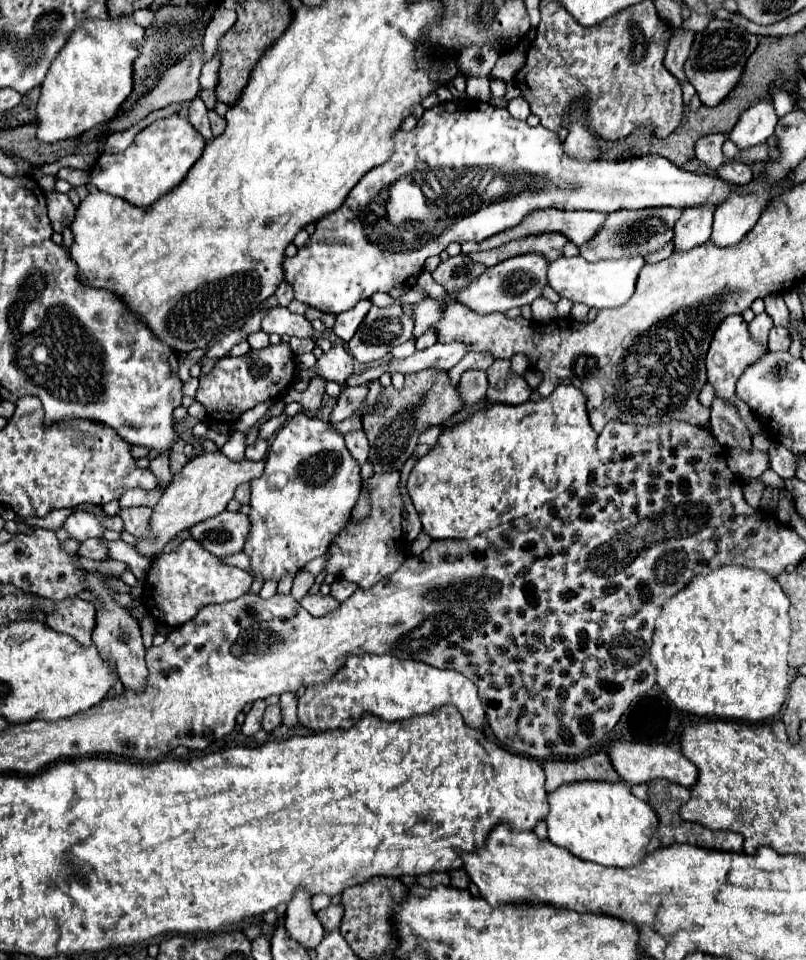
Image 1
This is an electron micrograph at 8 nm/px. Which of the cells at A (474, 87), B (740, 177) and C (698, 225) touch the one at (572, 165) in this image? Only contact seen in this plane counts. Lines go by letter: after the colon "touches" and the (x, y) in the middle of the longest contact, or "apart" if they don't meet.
A: touches (481, 100)
B: touches (727, 180)
C: touches (699, 206)

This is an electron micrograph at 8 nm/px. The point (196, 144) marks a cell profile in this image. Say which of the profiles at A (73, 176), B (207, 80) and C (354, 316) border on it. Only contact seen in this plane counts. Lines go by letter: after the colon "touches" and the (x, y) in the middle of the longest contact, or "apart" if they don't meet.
A: touches (89, 177)
B: apart
C: apart

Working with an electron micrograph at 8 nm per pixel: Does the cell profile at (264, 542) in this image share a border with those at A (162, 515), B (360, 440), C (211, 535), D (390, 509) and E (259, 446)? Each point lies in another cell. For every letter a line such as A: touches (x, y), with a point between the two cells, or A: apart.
A: touches (262, 473)
B: touches (349, 452)
C: touches (247, 532)
D: touches (335, 535)
E: touches (268, 450)

